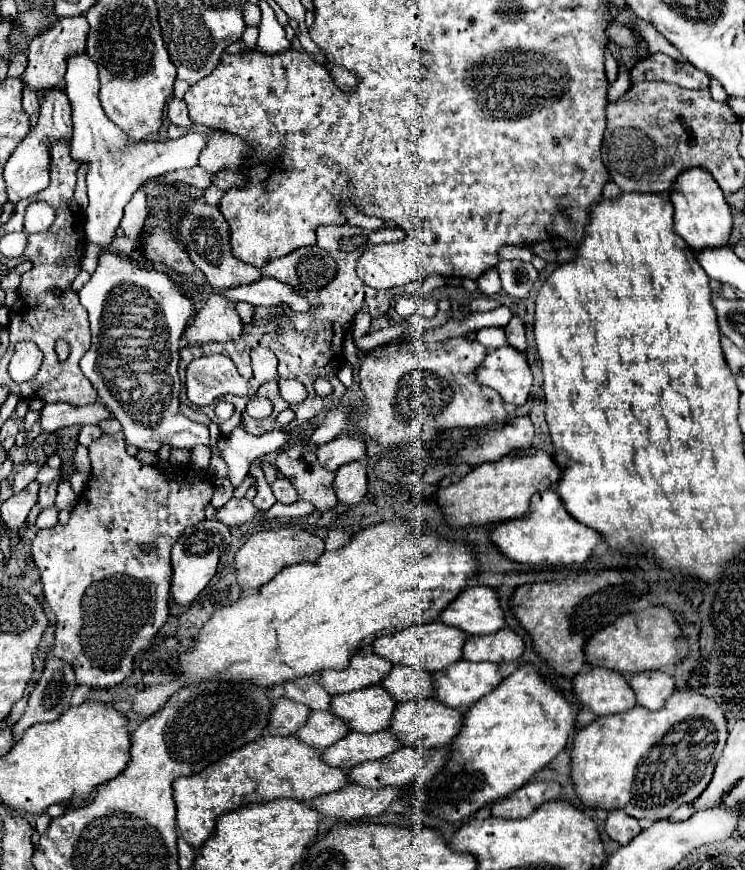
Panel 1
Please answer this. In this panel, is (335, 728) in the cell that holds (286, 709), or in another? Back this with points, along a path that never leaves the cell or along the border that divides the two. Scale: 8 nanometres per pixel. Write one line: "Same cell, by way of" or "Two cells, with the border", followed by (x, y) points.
Two cells, with the border (296, 735), (298, 733), (298, 730), (301, 730), (302, 726), (306, 725), (306, 722), (308, 721), (308, 718), (310, 717), (310, 714), (313, 711)

